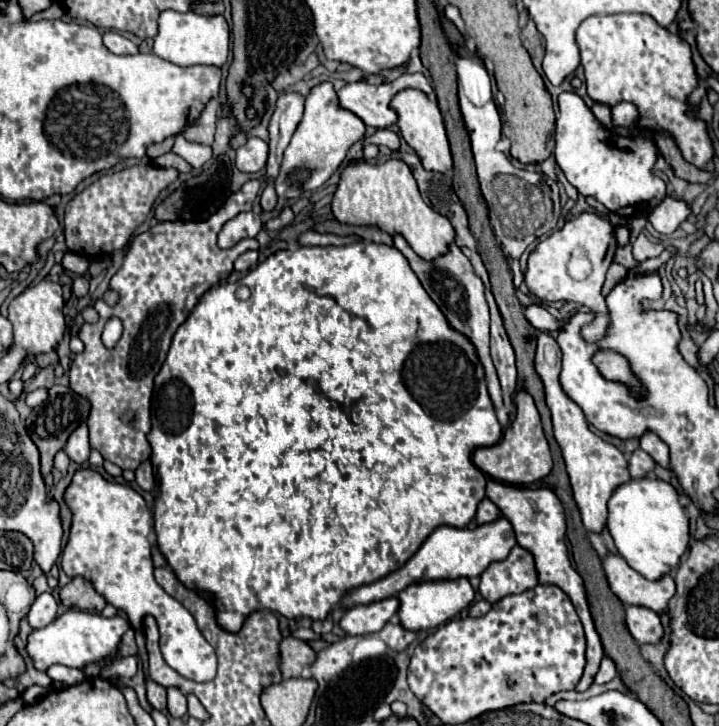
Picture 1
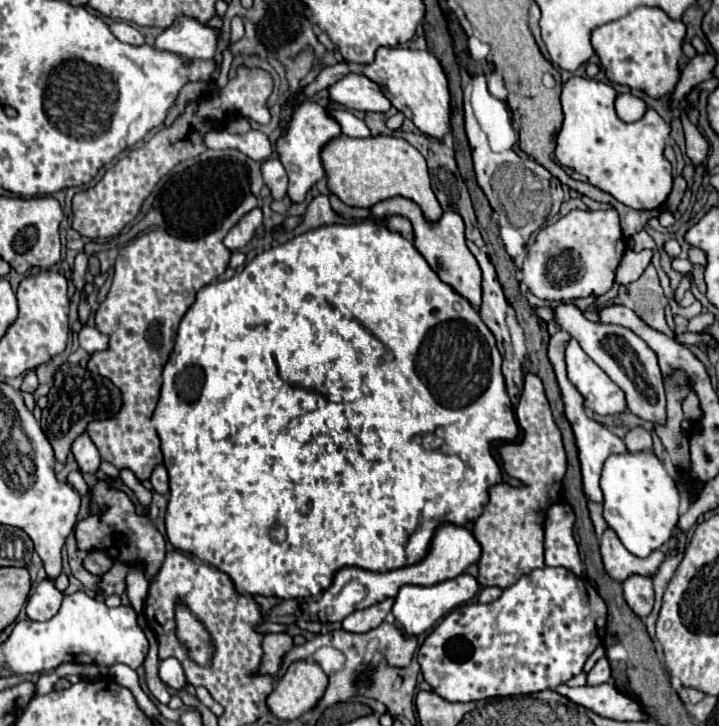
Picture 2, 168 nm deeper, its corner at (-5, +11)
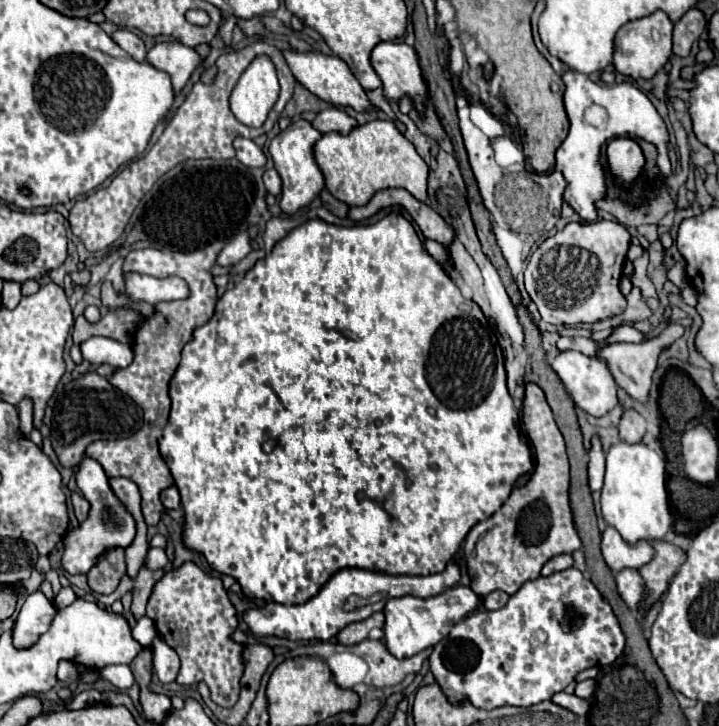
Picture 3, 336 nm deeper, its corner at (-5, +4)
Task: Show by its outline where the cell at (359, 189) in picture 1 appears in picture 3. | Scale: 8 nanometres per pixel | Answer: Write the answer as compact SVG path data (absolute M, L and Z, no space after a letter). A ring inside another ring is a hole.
M368 121L350 133L324 133L314 145L314 159L326 179L326 189L350 207L366 205L372 195L386 187L402 187L418 201L426 201L428 167L414 145L398 131L392 121Z

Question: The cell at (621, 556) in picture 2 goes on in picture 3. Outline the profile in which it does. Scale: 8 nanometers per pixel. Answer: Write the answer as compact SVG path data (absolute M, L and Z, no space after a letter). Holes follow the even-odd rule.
M606 527L606 531L602 533L602 555L608 563L608 567L616 573L626 567L640 569L642 565L646 565L652 559L654 551L648 541L630 545L630 543L624 543L624 539L620 537L620 533L614 527Z

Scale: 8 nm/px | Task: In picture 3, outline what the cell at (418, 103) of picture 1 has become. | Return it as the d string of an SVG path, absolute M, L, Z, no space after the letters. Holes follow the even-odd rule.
M380 41L372 49L372 67L384 83L384 95L390 101L398 101L402 95L410 95L414 107L422 109L422 101L428 93L416 51L402 43Z

